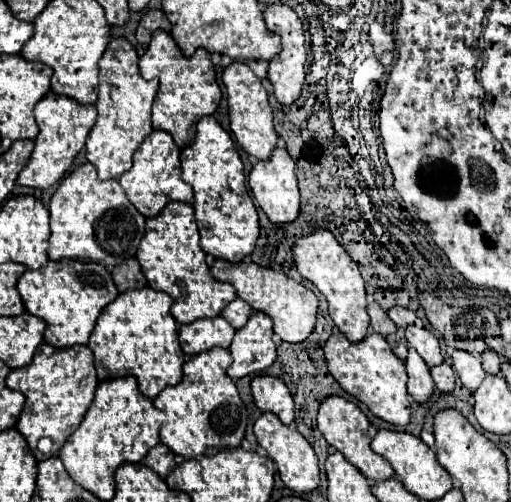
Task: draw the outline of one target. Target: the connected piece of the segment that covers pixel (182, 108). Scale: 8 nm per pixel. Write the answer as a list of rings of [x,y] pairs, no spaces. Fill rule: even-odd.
[[[157,29],[139,61],[139,69],[145,79],[159,79],[159,91],[153,103],[153,129],[167,131],[177,147],[187,147],[195,137],[197,121],[205,115],[213,115],[221,103],[221,87],[217,83],[209,51],[197,49],[195,55],[185,57],[173,37],[167,31]]]

